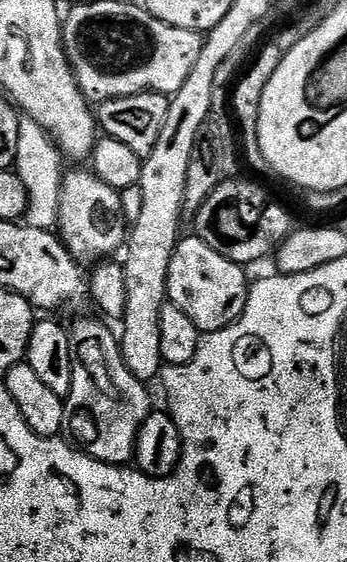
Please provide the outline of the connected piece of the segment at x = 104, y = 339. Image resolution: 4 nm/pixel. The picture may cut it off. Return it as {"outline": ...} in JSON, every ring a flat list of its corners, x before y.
{"outline":[[101,319,98,320,78,320,74,328,69,329,70,346,74,350,74,377,70,395,64,400,66,405,65,431,68,436,70,432,69,439,93,460,126,466,133,461,140,426,144,426,144,422,150,416,152,405,150,405,150,396,146,393,147,385,136,379,132,370,128,370,124,362,119,337,115,333,113,336,105,328,107,325]]}

